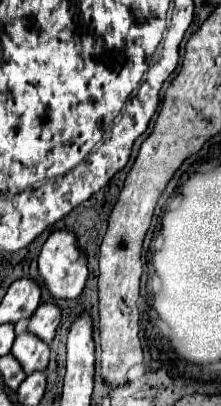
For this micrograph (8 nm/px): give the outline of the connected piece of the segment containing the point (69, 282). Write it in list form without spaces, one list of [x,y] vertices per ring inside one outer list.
[[[71,230],[53,232],[39,254],[39,274],[53,298],[77,298],[87,280],[87,258],[77,246],[77,238]]]

